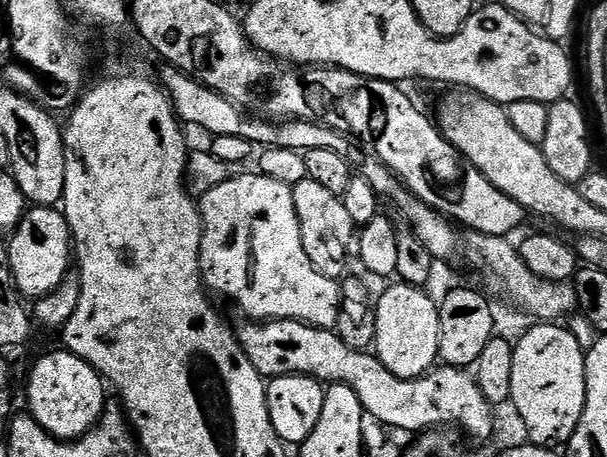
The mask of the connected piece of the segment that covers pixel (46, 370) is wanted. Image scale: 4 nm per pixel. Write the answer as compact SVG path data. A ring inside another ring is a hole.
M59 350L59 352L46 352L30 368L30 377L26 380L26 400L30 403L29 415L49 436L58 440L76 441L101 419L106 405L107 385L101 374L96 371L84 358L76 354Z

